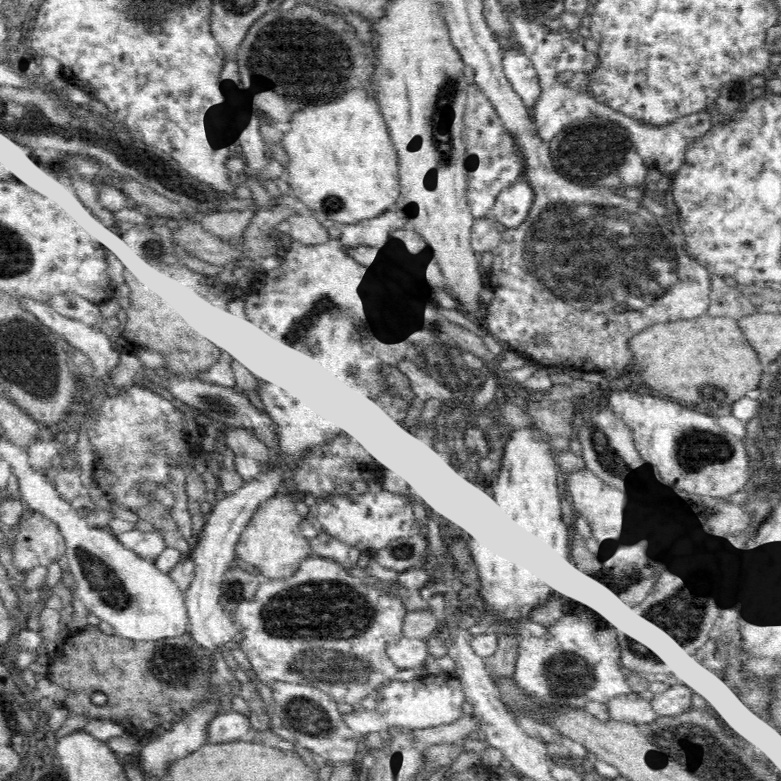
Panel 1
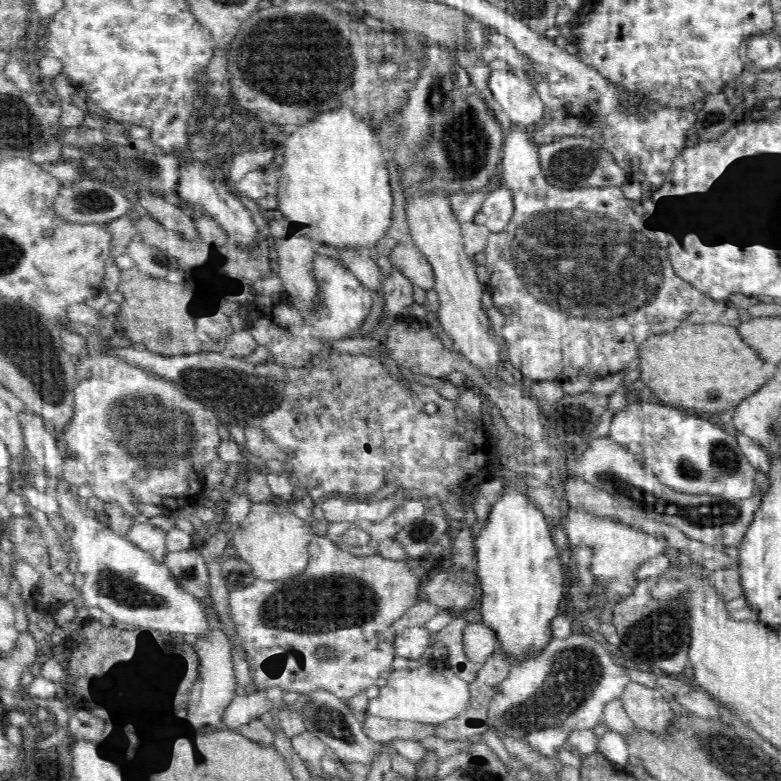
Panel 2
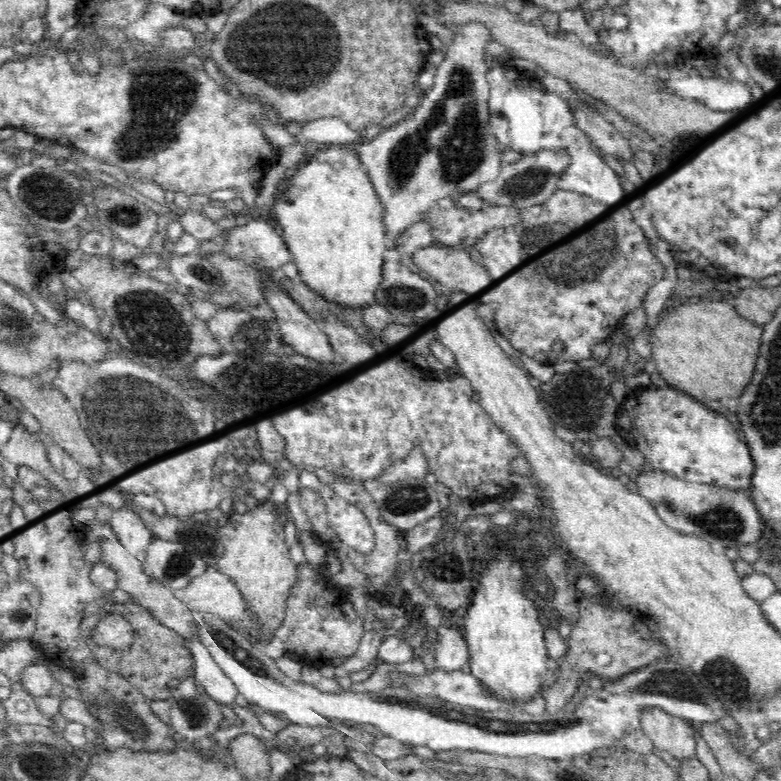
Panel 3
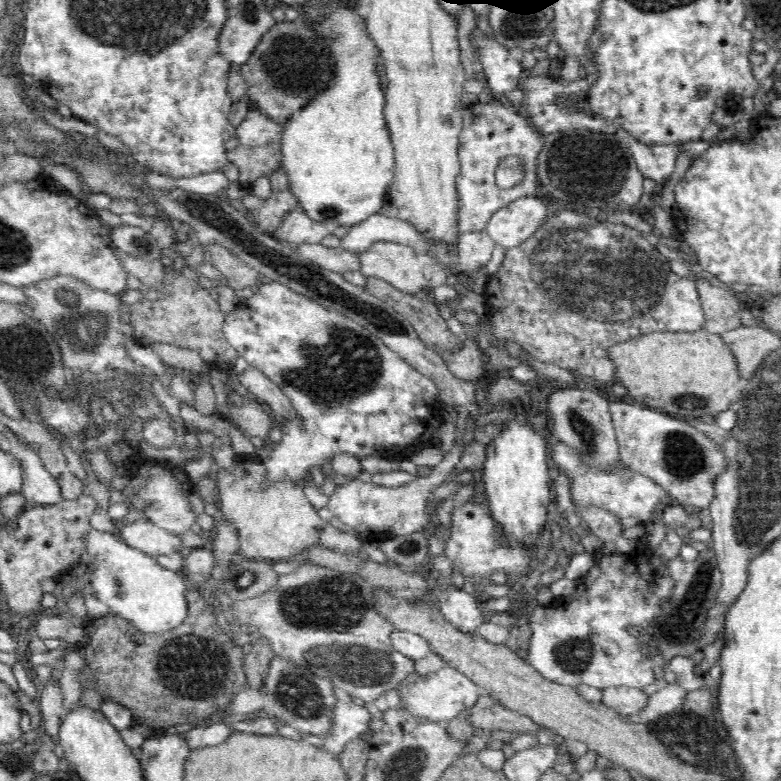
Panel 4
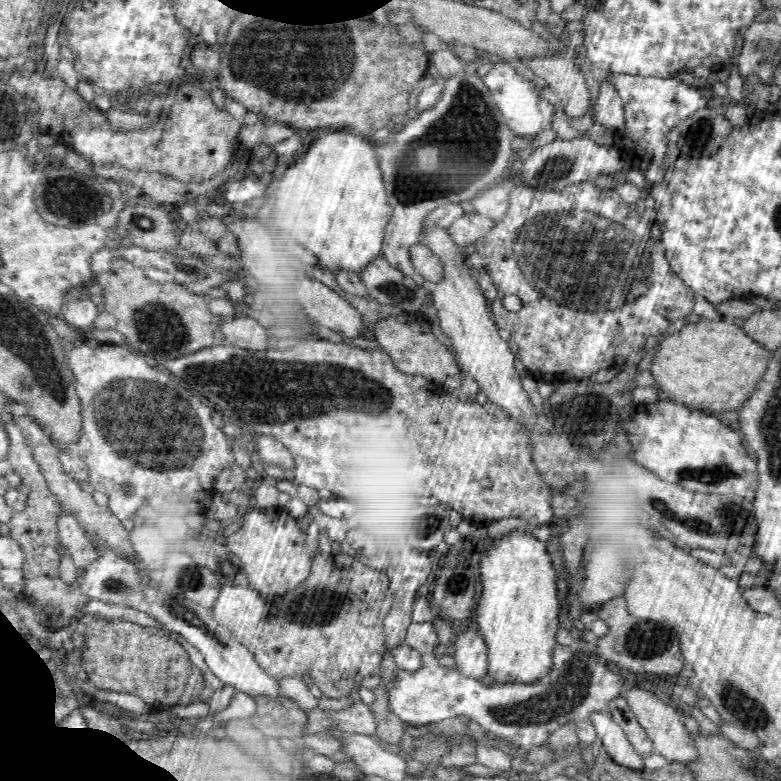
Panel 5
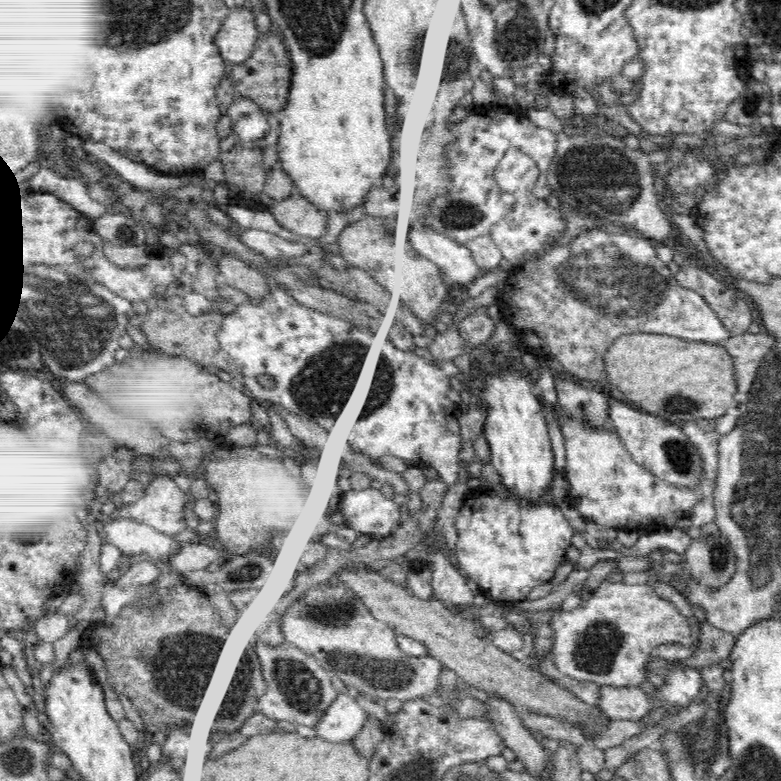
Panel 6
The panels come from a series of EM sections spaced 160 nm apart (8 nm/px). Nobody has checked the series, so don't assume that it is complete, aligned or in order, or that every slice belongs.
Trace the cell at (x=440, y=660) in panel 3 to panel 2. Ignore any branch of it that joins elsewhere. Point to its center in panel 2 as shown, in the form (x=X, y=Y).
(x=479, y=642)

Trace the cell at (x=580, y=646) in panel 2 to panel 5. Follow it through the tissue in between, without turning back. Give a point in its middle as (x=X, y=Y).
(x=579, y=686)

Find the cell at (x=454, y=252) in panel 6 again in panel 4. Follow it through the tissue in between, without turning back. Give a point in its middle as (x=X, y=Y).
(x=378, y=228)

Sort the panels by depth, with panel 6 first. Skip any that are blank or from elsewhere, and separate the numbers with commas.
6, 4, 1, 2, 5, 3

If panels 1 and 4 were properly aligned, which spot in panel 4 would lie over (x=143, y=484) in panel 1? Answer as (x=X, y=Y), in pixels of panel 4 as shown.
(x=149, y=476)

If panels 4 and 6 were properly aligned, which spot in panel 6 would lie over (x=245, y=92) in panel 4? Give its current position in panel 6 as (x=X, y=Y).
(x=232, y=88)

